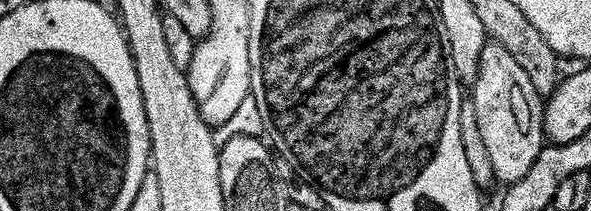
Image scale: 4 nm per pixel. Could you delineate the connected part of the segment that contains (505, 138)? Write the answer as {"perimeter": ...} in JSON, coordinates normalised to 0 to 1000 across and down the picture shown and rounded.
{"perimeter":[[[827,194],[817,218],[817,246],[810,275],[810,318],[805,374],[794,403],[800,460],[797,493],[807,550],[809,611],[819,654],[821,697],[827,706],[827,763],[834,777],[834,810],[843,863],[854,877],[868,872],[895,820],[909,735],[922,692],[919,630],[919,517],[917,455],[907,431],[907,412],[895,379],[873,265],[865,265],[866,227],[844,199]]]}

